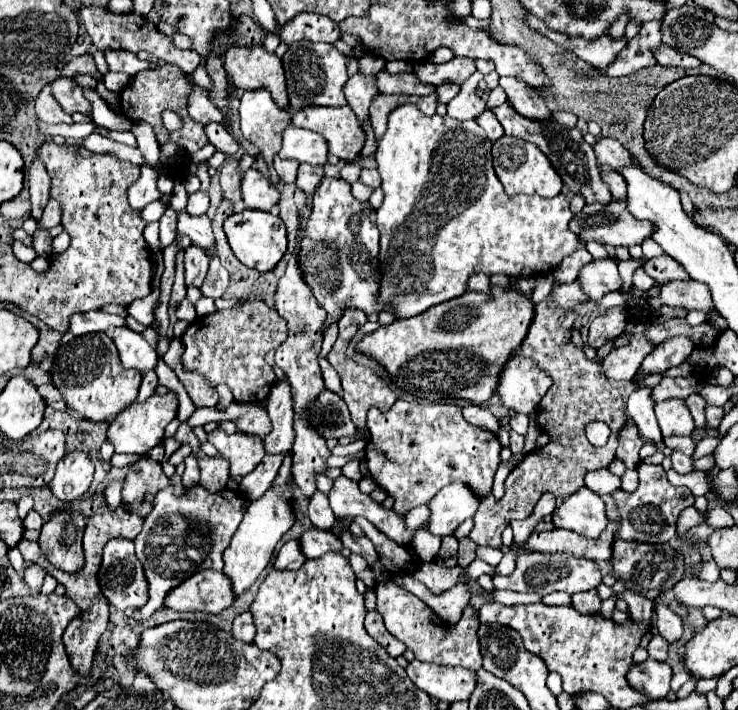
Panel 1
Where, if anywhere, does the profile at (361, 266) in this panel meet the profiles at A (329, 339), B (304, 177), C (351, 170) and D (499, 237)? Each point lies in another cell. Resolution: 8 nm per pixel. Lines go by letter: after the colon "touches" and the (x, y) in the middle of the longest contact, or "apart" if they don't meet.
A: touches (329, 325)
B: touches (319, 184)
C: touches (345, 180)
D: touches (379, 265)

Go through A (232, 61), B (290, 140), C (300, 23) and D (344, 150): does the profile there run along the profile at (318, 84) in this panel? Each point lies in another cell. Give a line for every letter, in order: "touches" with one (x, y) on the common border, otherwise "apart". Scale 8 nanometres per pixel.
A: touches (285, 83)
B: apart
C: touches (311, 41)
D: touches (318, 105)

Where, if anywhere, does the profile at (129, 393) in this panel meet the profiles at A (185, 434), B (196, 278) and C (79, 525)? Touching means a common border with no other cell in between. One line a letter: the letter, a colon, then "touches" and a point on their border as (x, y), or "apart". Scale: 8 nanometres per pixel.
A: apart
B: apart
C: apart

